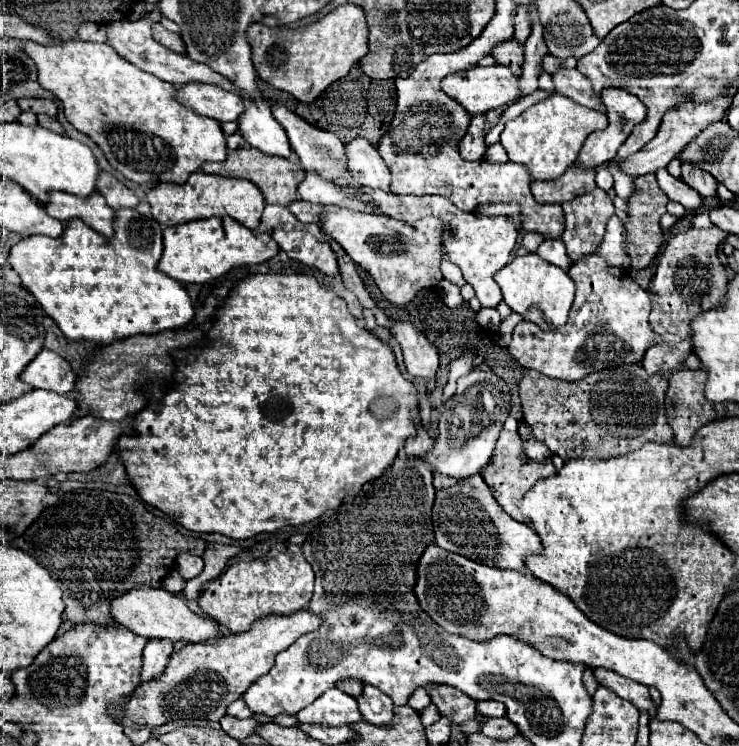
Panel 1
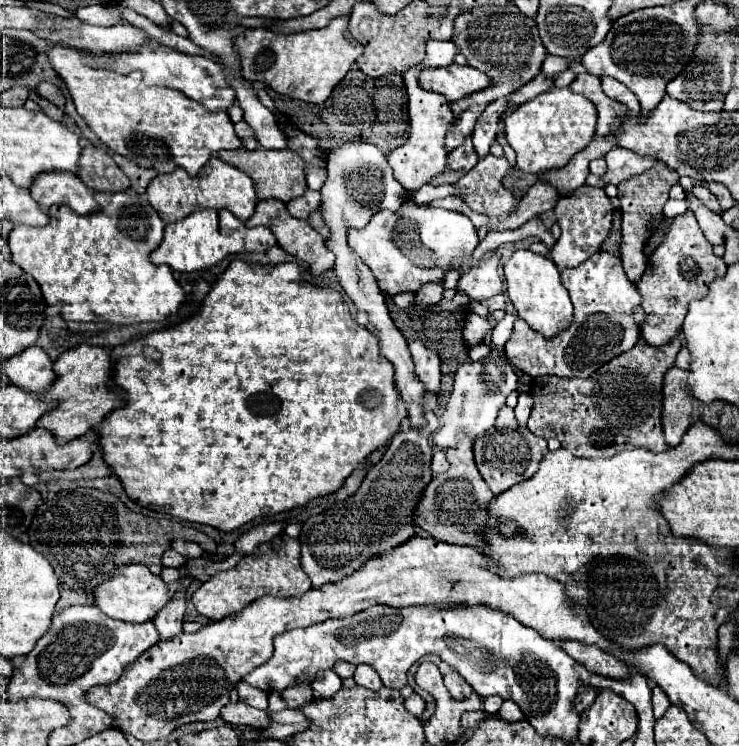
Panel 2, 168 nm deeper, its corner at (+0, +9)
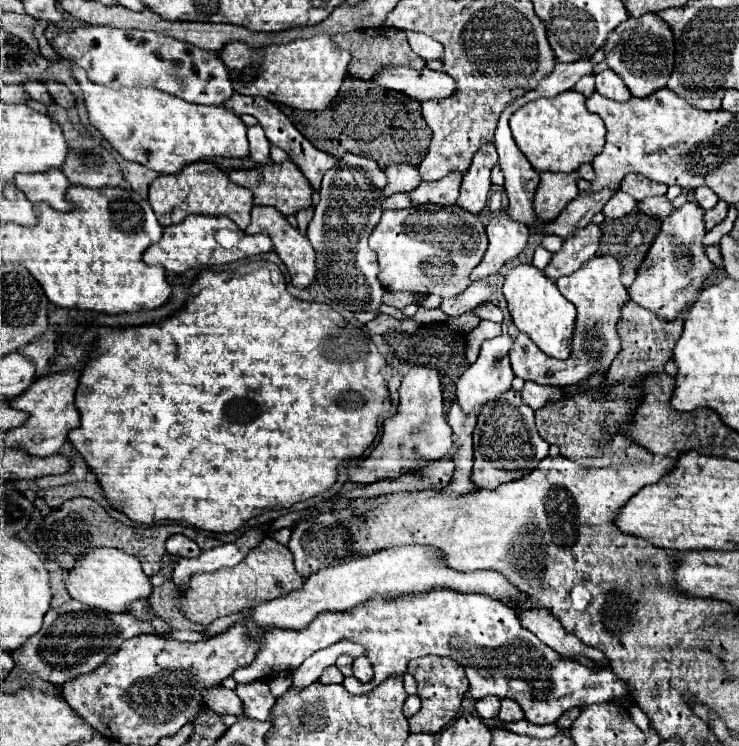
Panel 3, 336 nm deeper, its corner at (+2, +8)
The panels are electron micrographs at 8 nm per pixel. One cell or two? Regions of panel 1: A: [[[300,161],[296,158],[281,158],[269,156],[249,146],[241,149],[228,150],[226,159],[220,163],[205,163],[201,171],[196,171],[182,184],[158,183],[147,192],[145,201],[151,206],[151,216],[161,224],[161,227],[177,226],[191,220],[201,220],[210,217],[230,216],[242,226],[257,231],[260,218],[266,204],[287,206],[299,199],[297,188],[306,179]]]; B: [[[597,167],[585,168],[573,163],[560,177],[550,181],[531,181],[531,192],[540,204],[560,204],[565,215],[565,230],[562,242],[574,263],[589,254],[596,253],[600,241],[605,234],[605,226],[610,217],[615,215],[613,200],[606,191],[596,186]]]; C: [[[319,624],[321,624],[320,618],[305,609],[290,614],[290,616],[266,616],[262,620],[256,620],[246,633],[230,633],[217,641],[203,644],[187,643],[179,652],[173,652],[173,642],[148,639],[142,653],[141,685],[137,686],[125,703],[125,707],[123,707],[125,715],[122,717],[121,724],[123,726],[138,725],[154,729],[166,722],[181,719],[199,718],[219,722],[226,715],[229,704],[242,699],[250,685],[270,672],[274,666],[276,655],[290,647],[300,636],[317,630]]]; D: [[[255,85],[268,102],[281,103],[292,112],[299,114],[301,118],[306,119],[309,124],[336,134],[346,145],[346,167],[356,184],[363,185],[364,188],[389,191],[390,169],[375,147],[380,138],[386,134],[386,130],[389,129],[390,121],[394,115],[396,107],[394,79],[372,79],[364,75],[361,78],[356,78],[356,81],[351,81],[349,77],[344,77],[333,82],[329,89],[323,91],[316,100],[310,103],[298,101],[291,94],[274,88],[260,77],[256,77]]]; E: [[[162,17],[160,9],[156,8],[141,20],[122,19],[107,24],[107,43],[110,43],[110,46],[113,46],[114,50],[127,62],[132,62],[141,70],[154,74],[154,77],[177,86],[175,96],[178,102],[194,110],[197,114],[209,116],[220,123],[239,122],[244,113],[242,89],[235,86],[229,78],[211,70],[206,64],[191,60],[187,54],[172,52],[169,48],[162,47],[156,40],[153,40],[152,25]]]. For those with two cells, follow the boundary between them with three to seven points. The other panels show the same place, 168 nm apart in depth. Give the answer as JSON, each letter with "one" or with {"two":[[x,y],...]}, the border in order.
{"A":{"two":[[200,171],[226,177],[248,179],[261,191],[263,200],[266,203]]},"B":{"two":[[596,187],[578,195],[560,204]]},"C":{"two":[[173,652],[167,659],[167,664],[161,675],[141,685]]},"D":{"two":[[344,144],[355,137],[362,136],[375,146]]},"E":{"two":[[177,87],[192,82],[207,83],[217,85],[220,88],[236,92],[240,95]]}}

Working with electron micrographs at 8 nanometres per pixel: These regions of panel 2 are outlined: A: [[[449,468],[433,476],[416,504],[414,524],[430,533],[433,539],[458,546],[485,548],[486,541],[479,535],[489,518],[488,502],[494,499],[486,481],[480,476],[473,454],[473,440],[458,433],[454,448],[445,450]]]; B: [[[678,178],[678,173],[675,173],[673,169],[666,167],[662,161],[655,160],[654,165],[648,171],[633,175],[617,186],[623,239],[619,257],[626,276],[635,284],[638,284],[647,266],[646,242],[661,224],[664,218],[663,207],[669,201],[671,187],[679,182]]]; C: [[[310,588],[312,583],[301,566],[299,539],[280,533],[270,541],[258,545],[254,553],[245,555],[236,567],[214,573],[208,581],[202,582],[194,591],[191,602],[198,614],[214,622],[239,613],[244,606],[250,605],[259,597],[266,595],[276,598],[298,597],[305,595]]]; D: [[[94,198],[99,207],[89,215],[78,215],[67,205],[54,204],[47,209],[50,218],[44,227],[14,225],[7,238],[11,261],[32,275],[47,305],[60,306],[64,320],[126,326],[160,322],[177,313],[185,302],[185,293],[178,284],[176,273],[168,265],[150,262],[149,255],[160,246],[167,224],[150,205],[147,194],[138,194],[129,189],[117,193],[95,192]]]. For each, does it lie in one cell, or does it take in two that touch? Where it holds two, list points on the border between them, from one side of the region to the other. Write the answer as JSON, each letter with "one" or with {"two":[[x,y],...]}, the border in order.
{"A":"one","B":"one","C":"one","D":"one"}

